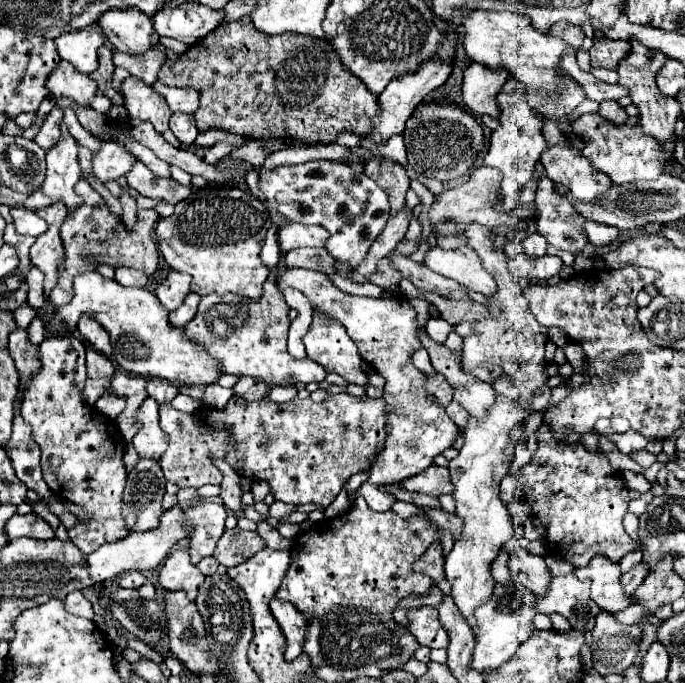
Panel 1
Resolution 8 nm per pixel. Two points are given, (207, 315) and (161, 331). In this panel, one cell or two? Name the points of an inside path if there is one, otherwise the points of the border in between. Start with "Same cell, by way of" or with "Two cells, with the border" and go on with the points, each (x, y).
Two cells, with the border (184, 328), (184, 333), (190, 341), (198, 344), (199, 348), (207, 351), (214, 359), (219, 361), (221, 375)

